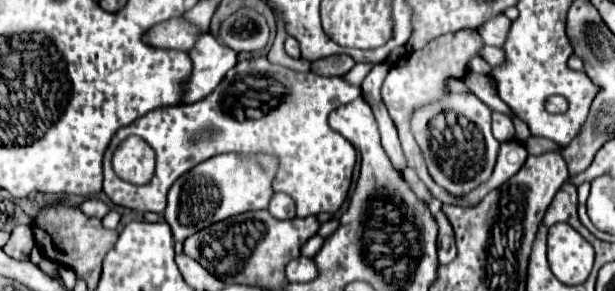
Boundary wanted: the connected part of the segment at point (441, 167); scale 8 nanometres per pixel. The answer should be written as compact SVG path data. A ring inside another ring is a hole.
M448 94L444 102L422 106L412 116L412 132L414 132L416 142L422 148L430 176L434 178L436 184L440 184L452 196L466 196L468 192L472 192L474 188L478 188L482 182L486 182L492 176L500 142L492 136L490 116L492 116L492 110L482 100L474 98L472 94Z

